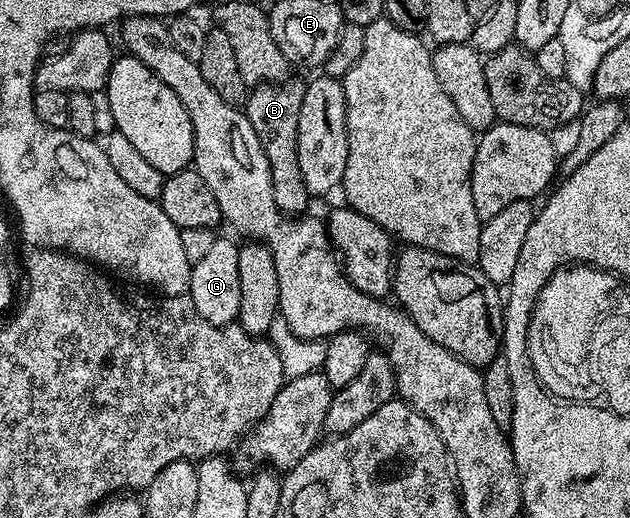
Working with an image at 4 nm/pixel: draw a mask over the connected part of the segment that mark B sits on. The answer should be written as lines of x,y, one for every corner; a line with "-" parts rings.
287,80
277,84
255,86
249,91
244,103
244,112
256,128
256,136
260,140
260,148
264,148
264,156
268,156
268,168
272,172
272,196
276,200
276,208
287,216
298,216
309,202
312,195
308,188
304,188
304,176
300,172
300,156
296,156
296,128
300,128
300,104
306,91
305,85
300,81

